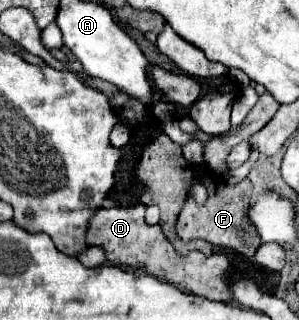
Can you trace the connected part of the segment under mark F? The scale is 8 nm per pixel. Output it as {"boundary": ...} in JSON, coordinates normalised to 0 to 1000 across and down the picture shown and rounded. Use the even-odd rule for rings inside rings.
{"boundary":[[[699,525],[672,531],[672,544],[652,538],[652,556],[639,563],[639,575],[625,588],[625,631],[612,638],[612,656],[599,663],[599,681],[592,681],[592,731],[599,731],[599,744],[612,744],[612,750],[672,744],[672,750],[706,756],[712,769],[766,775],[766,781],[786,781],[786,788],[839,806],[853,794],[853,781],[866,775],[873,750],[853,731],[853,719],[833,706],[833,694],[819,688],[826,644],[839,638],[833,606],[839,606],[833,563],[813,563],[813,569],[786,575],[786,581],[766,581],[753,563],[739,563],[726,550],[712,556],[712,538]],[[659,569],[672,569],[692,588],[692,631],[686,638],[659,638],[645,625],[645,613],[639,613],[639,594],[645,594],[645,581]]]}

